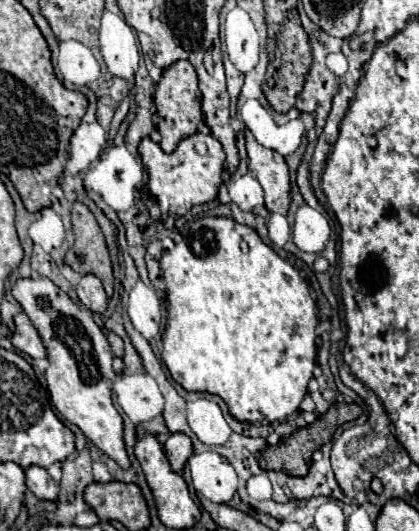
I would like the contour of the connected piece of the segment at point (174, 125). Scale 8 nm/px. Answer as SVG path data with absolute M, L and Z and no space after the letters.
M177 60L169 68L165 68L163 70L163 78L155 88L153 100L155 100L157 116L159 116L159 122L157 122L157 130L161 134L161 142L159 144L161 144L163 152L171 154L183 138L187 138L187 136L197 132L197 126L203 120L201 92L197 88L197 74L195 74L193 66L187 60Z

